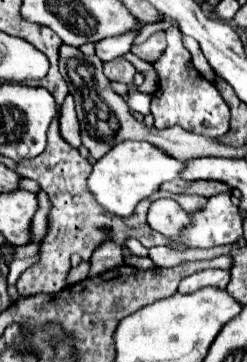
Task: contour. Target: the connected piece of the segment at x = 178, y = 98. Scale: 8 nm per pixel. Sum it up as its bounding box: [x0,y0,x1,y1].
[152,26,230,138]

